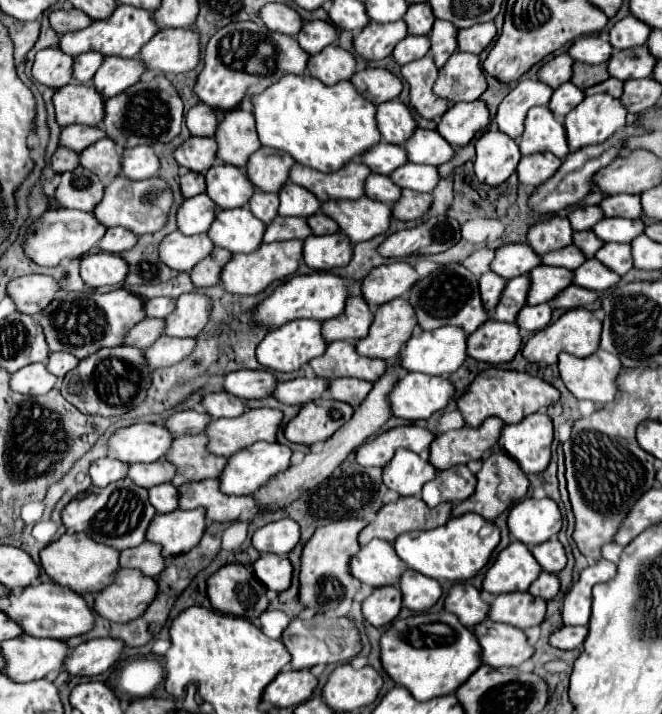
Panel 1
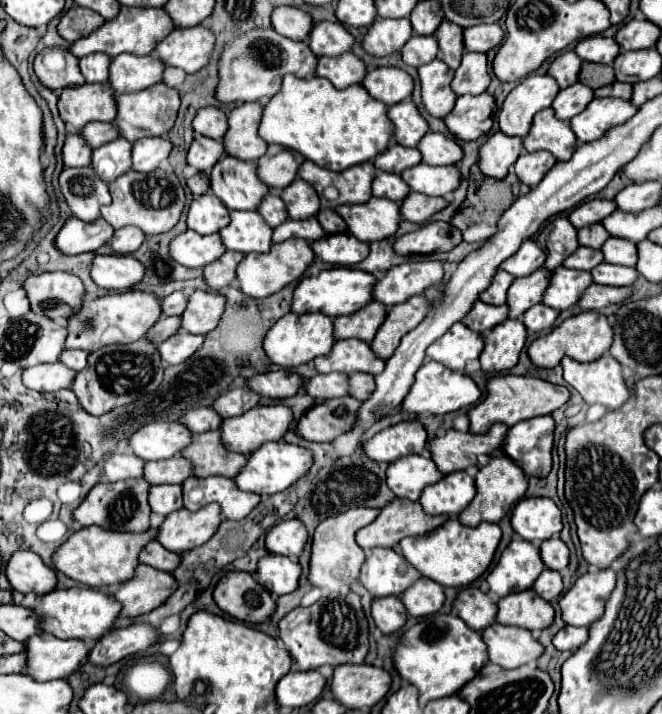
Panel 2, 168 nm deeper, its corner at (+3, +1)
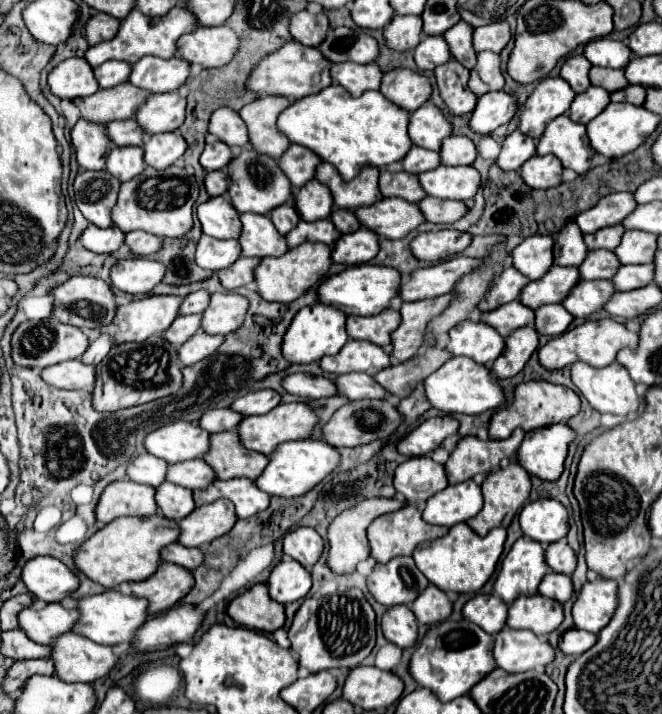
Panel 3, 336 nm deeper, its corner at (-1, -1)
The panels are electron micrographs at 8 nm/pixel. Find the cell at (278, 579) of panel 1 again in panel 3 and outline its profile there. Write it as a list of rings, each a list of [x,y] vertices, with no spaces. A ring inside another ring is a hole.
[[[284,556],[272,568],[270,578],[268,578],[270,596],[280,604],[288,604],[288,602],[296,602],[296,600],[306,598],[310,588],[312,588],[310,572],[304,570],[300,562],[294,562],[288,556]]]

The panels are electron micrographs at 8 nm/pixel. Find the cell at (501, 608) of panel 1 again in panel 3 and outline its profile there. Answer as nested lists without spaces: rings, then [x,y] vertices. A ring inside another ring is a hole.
[[[534,594],[534,596],[518,596],[510,604],[506,624],[516,630],[524,628],[532,630],[536,636],[546,636],[552,630],[556,630],[562,620],[564,620],[562,604],[544,598],[540,594]]]

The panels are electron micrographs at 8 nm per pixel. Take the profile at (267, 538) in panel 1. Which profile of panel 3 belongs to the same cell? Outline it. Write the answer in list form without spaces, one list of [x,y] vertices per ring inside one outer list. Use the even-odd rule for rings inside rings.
[[[298,526],[284,536],[284,554],[298,560],[306,570],[310,570],[320,558],[324,540],[314,528]]]

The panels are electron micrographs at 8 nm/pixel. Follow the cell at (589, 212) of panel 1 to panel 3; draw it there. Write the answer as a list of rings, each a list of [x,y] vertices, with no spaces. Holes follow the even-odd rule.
[[[630,192],[608,194],[608,196],[600,198],[600,202],[596,206],[578,214],[574,220],[580,226],[580,230],[584,234],[588,234],[588,232],[596,232],[606,226],[620,224],[620,220],[624,220],[624,216],[628,216],[628,212],[632,212],[632,208],[636,208],[636,200],[632,200]]]

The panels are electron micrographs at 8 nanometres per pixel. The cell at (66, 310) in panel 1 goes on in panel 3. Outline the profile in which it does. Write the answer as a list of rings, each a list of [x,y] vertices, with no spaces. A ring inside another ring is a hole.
[[[144,296],[118,306],[114,320],[98,332],[112,336],[116,344],[144,342],[152,334],[162,334],[178,316],[178,308],[178,296]]]

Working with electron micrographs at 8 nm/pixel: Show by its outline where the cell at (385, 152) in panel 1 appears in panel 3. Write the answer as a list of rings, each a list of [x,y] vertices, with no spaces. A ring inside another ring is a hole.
[[[412,146],[410,152],[400,160],[404,172],[410,172],[410,174],[420,174],[420,172],[426,172],[426,170],[432,170],[440,164],[440,156],[438,152],[432,152],[432,150],[424,150],[420,146]]]

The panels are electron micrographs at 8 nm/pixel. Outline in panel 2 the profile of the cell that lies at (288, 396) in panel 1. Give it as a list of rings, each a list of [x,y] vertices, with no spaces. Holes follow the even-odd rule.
[[[340,372],[318,374],[304,382],[304,390],[318,402],[328,398],[342,398],[348,394],[348,374],[340,374]]]

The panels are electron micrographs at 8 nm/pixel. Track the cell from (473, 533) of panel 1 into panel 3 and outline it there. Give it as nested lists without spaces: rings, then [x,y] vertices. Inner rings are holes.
[[[464,522],[456,524],[450,528],[450,532],[442,538],[432,540],[430,544],[418,546],[412,554],[418,570],[438,588],[444,592],[454,590],[454,592],[478,592],[488,578],[492,576],[498,558],[502,556],[504,550],[504,540],[506,540],[506,530],[504,528],[494,528],[486,536],[478,536],[474,530],[470,530]]]

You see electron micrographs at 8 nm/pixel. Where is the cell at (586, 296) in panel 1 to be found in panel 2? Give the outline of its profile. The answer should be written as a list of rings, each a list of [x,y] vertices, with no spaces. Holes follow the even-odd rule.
[[[592,284],[580,298],[578,306],[582,310],[600,310],[606,308],[610,304],[620,304],[626,302],[632,296],[634,288],[626,286],[626,288],[614,288],[614,286],[600,286],[600,284]]]

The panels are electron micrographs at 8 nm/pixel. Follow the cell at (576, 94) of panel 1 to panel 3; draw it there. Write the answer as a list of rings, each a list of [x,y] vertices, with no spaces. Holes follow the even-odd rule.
[[[590,86],[582,94],[576,94],[570,106],[570,118],[578,124],[588,124],[592,118],[596,118],[604,106],[610,104],[610,94],[604,88]]]

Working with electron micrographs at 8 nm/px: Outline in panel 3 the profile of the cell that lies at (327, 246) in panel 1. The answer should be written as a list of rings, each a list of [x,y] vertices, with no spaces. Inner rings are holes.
[[[358,228],[352,234],[342,234],[332,248],[332,262],[354,266],[366,264],[378,254],[378,236],[368,228]]]

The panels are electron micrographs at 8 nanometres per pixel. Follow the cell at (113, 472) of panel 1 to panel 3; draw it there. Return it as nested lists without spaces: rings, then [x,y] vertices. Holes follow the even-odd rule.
[[[140,454],[128,462],[126,476],[134,482],[150,484],[156,488],[166,480],[166,466],[168,464],[164,460],[152,456],[152,454]]]

